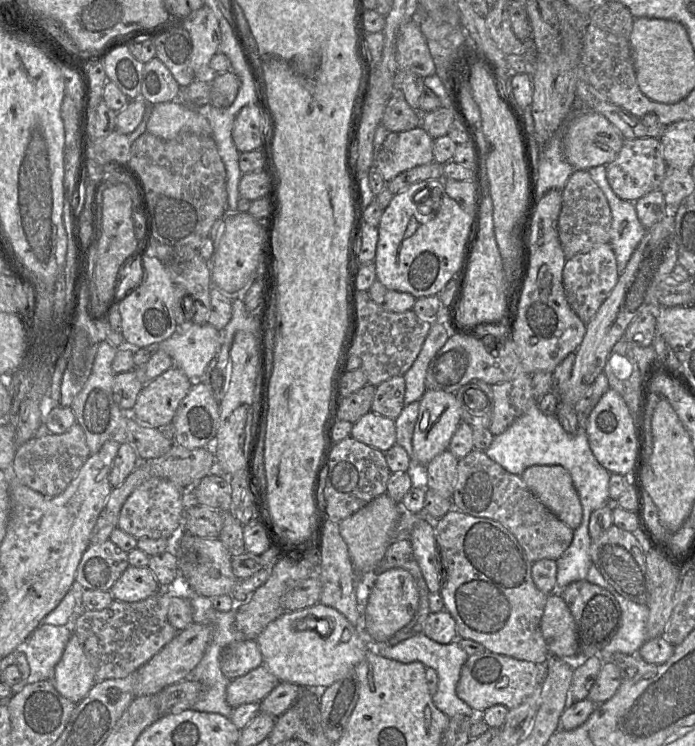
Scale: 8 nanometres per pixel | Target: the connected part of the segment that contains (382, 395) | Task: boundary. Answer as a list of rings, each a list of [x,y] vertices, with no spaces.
[[[404,376],[392,377],[376,387],[371,411],[395,420],[403,410],[406,384]]]

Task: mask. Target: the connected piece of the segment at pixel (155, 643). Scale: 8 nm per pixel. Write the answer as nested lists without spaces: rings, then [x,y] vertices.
[[[160,590],[138,602],[114,600],[103,610],[86,610],[76,618],[73,634],[78,638],[91,664],[95,682],[127,677],[176,636],[178,631],[167,618],[169,597],[169,591]]]

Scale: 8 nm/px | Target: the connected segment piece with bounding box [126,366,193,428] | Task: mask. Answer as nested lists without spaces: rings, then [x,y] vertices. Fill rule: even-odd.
[[[173,366],[145,384],[135,405],[126,413],[146,426],[158,428],[168,424],[192,384],[193,381],[181,369]]]

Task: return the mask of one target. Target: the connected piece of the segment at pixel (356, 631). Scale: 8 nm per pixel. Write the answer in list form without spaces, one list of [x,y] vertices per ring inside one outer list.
[[[320,602],[298,611],[285,611],[267,625],[256,638],[256,642],[263,657],[263,665],[280,682],[290,682],[302,689],[316,689],[318,692],[342,679],[351,669],[355,668],[371,646],[360,625],[351,624],[341,612]]]

